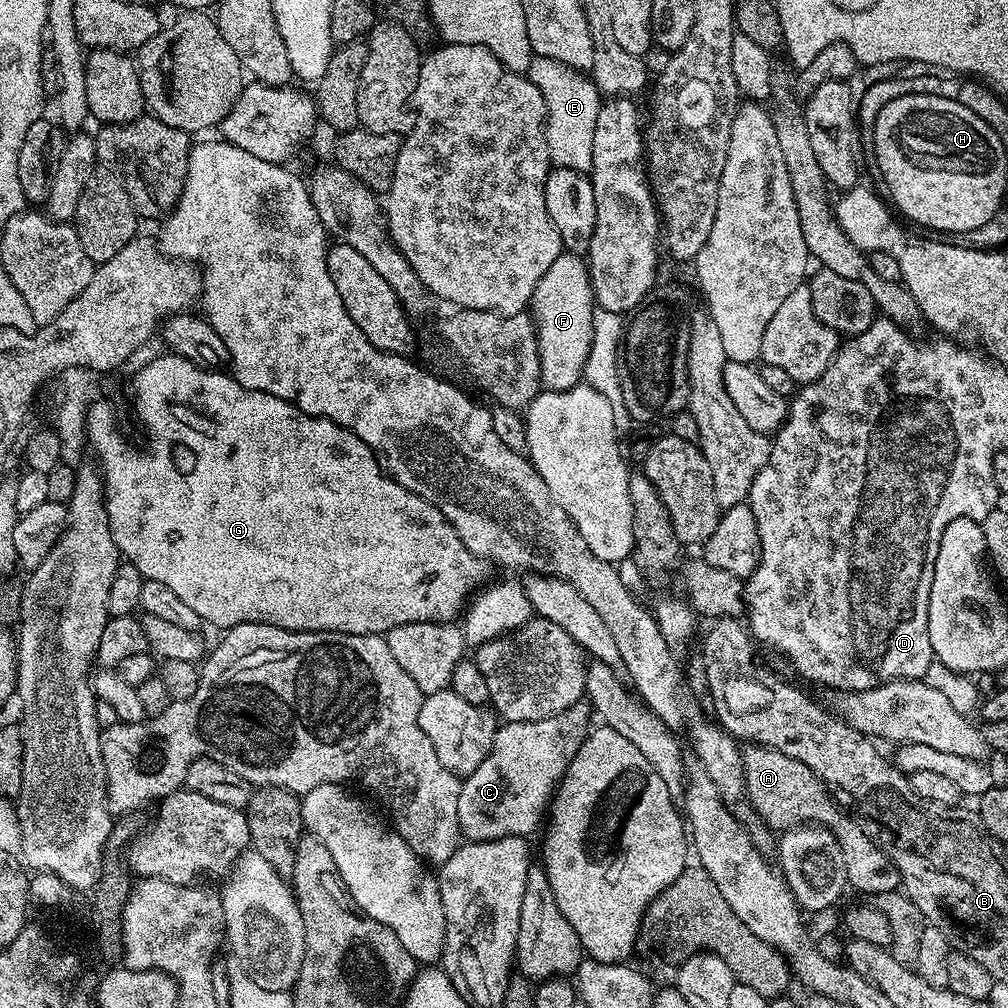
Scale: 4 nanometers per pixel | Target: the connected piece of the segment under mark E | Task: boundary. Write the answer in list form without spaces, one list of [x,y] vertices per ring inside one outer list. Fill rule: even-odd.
[[[533,55],[526,73],[528,80],[542,90],[548,111],[548,150],[550,160],[557,168],[569,168],[575,172],[591,173],[594,154],[594,122],[598,122],[598,110],[602,93],[583,71],[554,62],[552,58]]]

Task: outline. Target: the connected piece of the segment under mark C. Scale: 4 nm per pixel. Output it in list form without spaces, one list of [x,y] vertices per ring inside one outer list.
[[[581,702],[570,706],[562,714],[542,718],[534,722],[504,722],[499,725],[494,734],[492,749],[486,754],[482,766],[474,770],[469,776],[463,777],[458,794],[458,826],[461,837],[465,841],[497,840],[503,836],[531,837],[536,828],[536,822],[541,821],[546,807],[550,802],[550,795],[559,781],[563,771],[574,758],[574,754],[588,737],[590,708]]]

